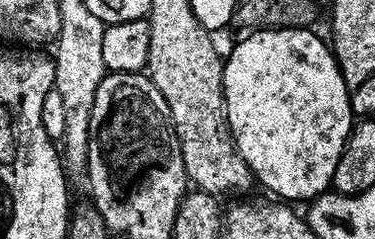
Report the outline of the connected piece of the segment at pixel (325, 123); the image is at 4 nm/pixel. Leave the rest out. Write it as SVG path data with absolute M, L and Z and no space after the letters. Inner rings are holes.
M267 27L249 32L232 49L232 54L227 54L224 61L224 106L228 116L228 126L232 132L232 138L236 140L236 150L246 159L250 167L253 178L260 181L272 193L277 193L277 198L283 199L288 203L296 201L311 202L322 193L329 192L334 175L334 167L338 167L338 159L344 150L344 144L348 138L348 132L352 130L354 124L354 114L352 104L346 91L344 77L340 73L340 65L336 62L336 55L332 52L329 42L324 41L318 34L312 33L311 28L306 29L269 29Z

